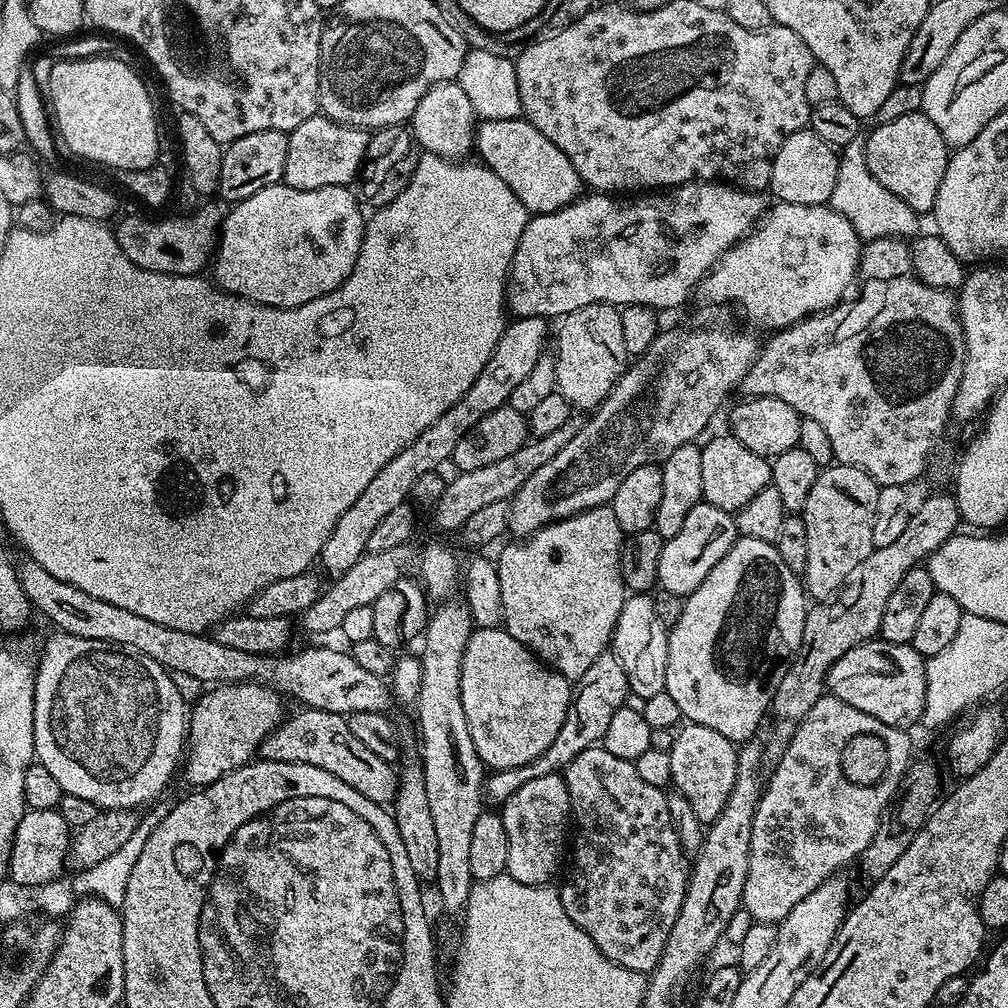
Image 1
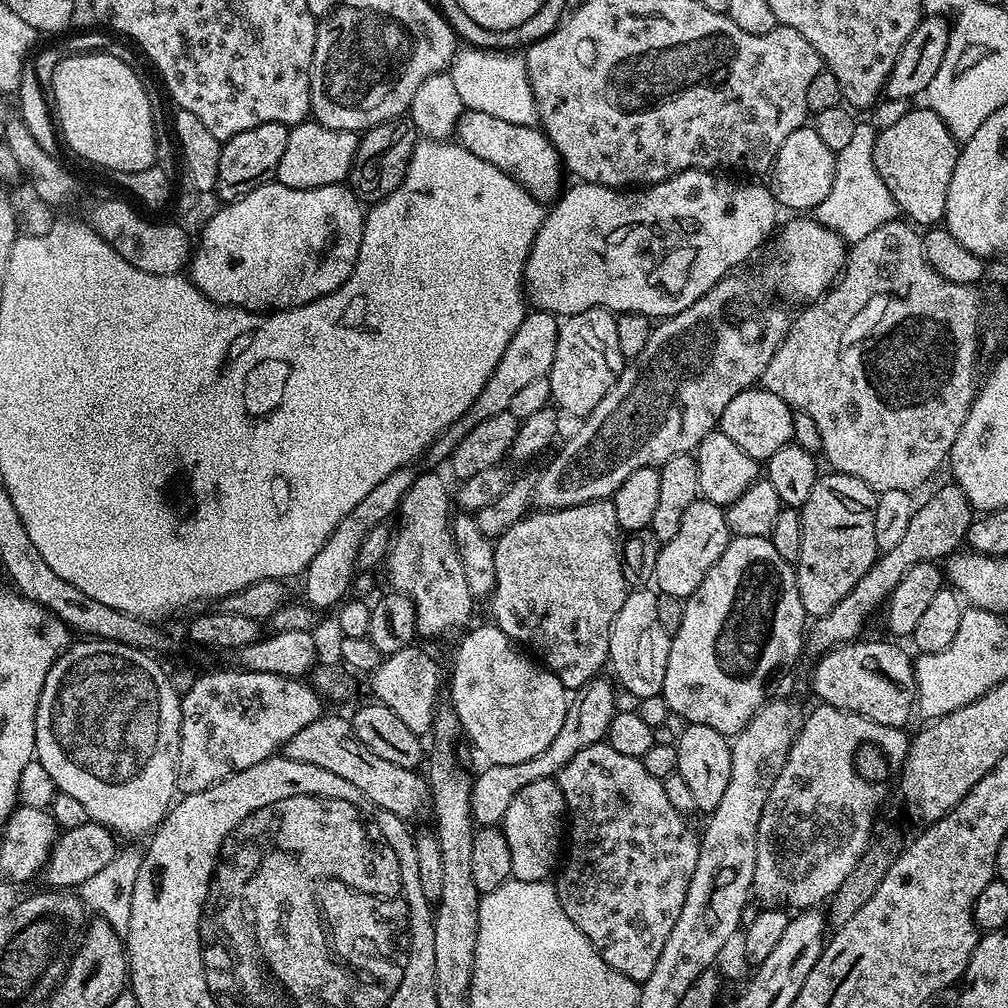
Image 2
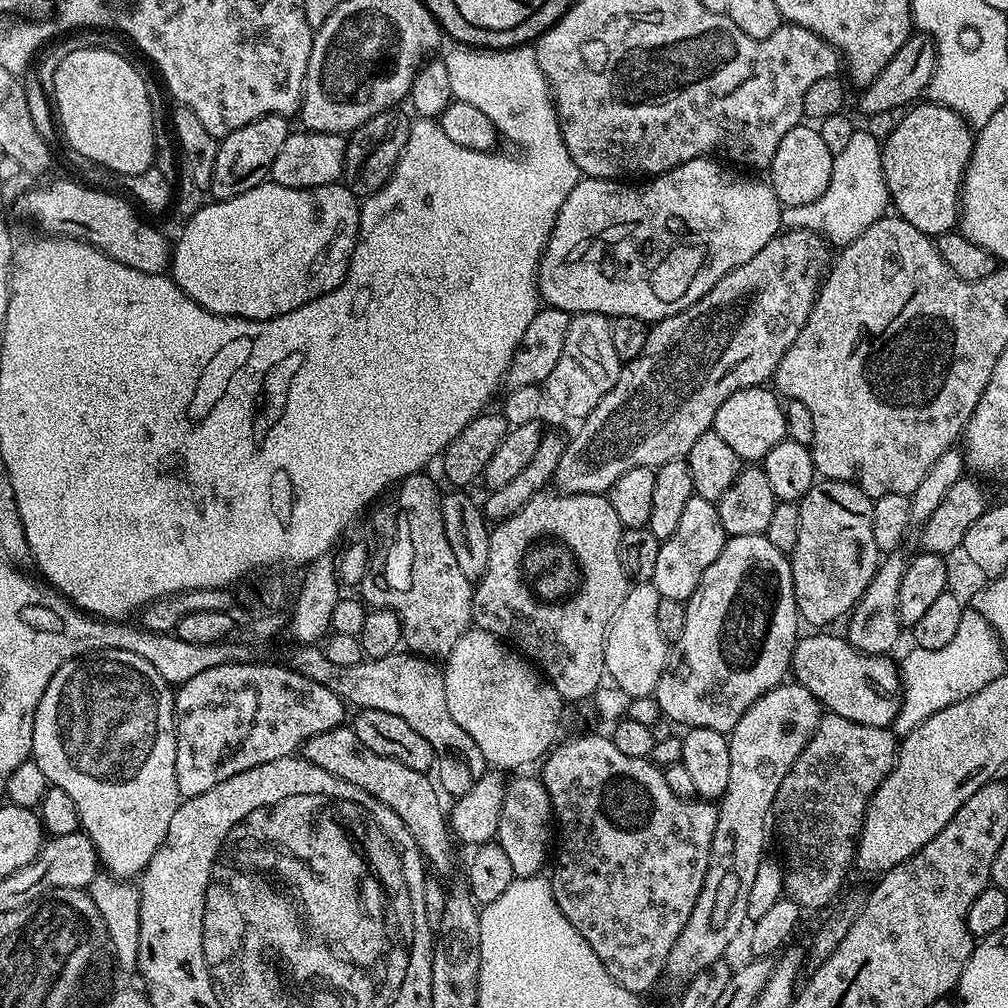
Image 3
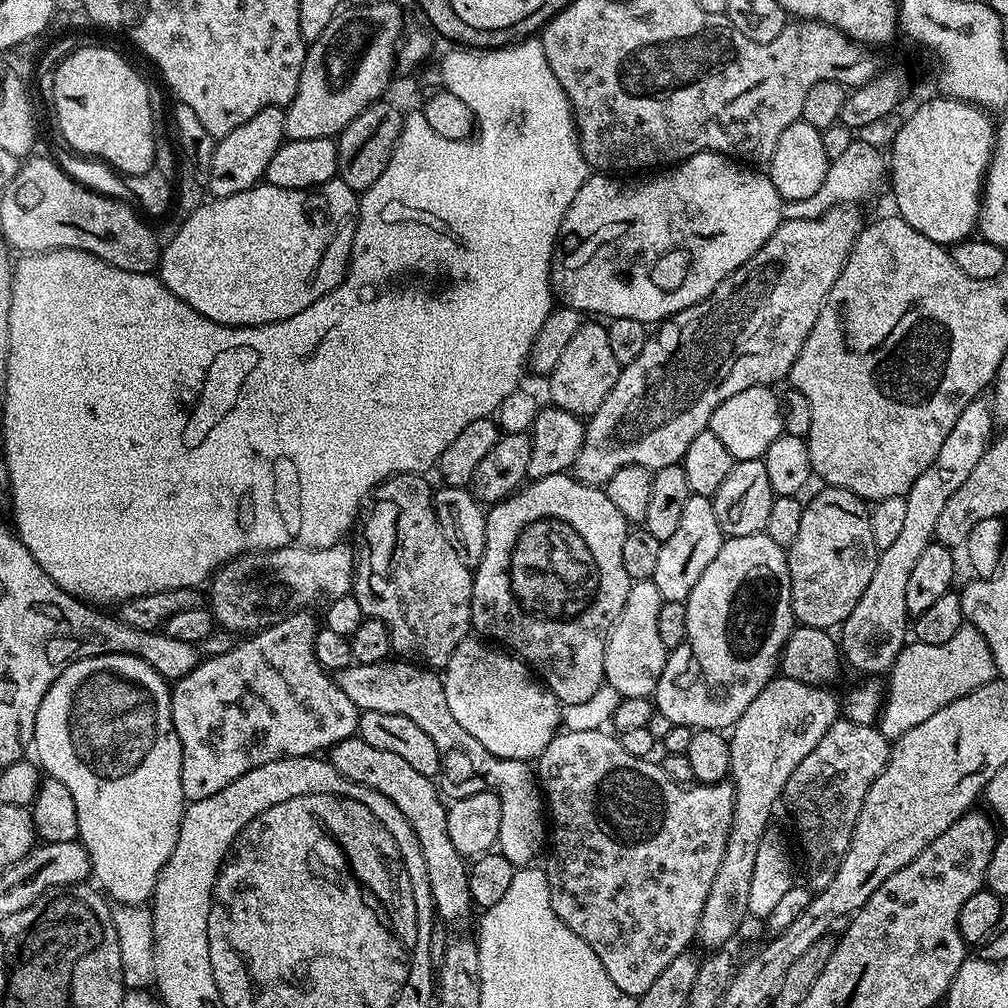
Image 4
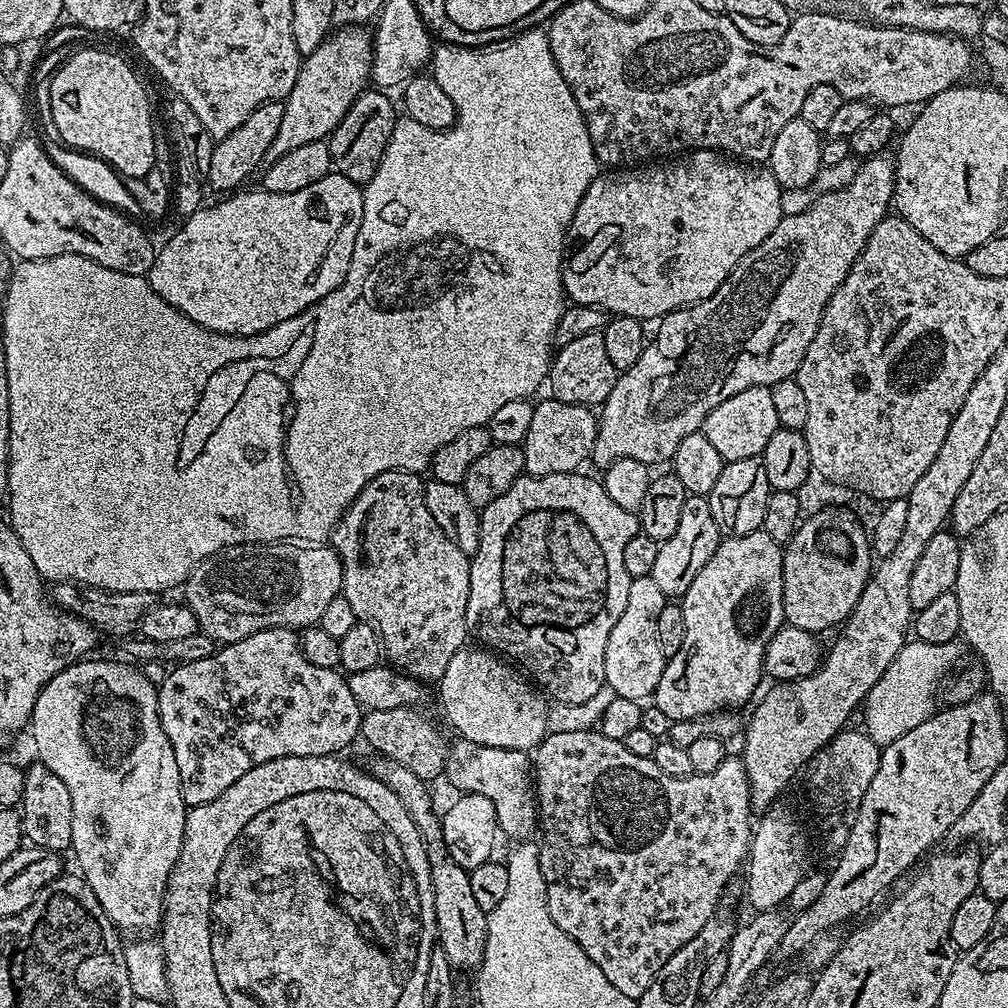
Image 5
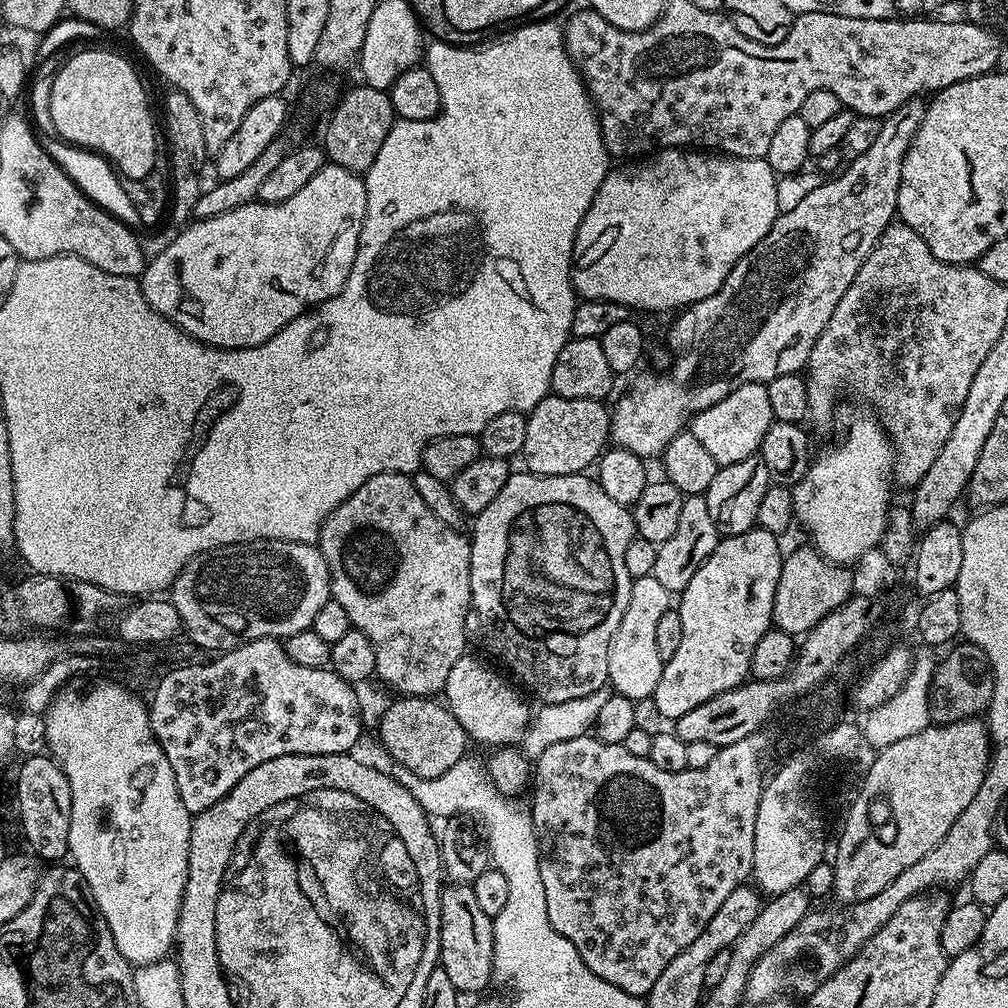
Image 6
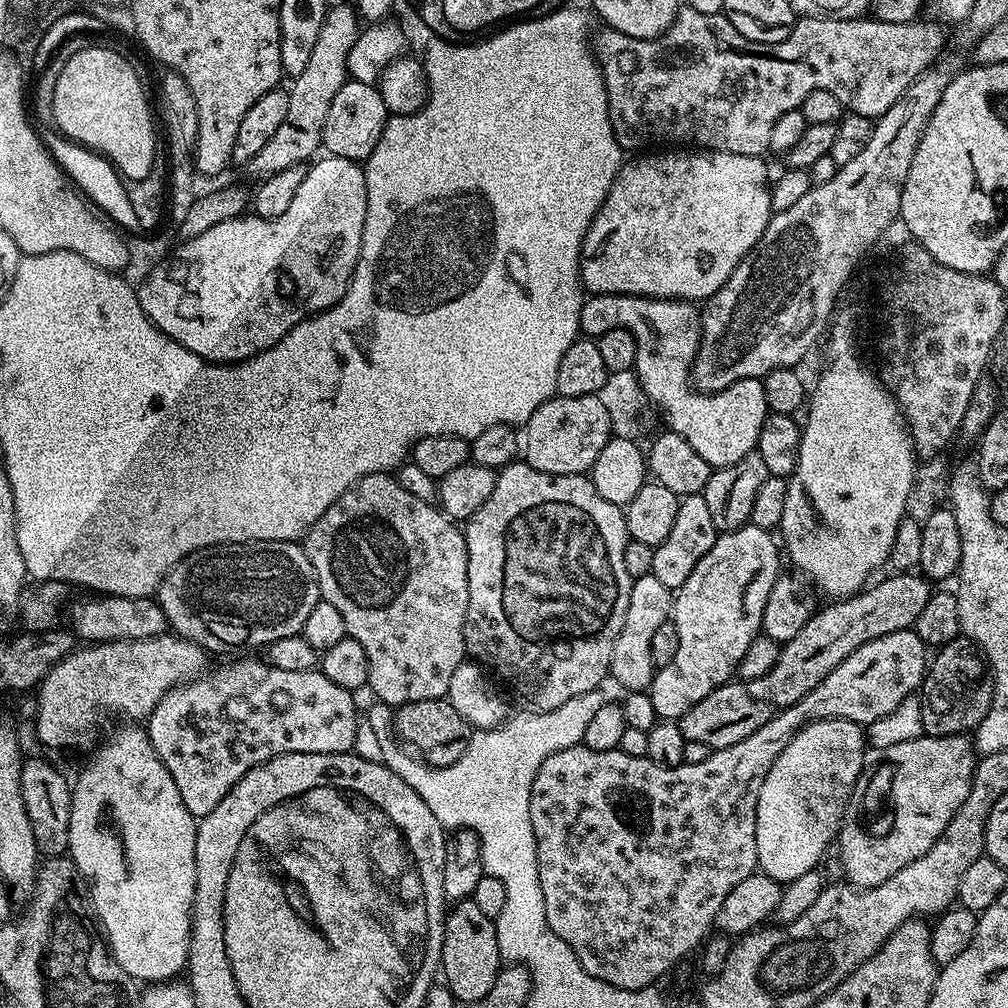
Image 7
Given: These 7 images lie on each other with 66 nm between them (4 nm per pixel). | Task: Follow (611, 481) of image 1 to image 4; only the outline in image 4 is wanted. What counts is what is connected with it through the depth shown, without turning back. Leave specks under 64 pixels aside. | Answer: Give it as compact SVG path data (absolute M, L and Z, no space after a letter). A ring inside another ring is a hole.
M840 204L837 208L828 209L826 214L822 214L816 220L784 220L778 226L778 230L774 230L774 234L770 234L770 238L761 246L758 254L754 254L754 258L750 258L745 264L738 266L738 270L729 274L707 298L686 310L675 312L663 321L649 335L646 346L642 346L642 354L638 354L638 358L634 358L634 362L621 367L618 382L614 382L614 390L610 390L610 394L606 394L606 402L602 402L602 406L598 406L598 410L593 416L587 417L582 450L578 450L578 458L570 469L571 475L583 484L603 486L608 483L610 478L614 478L614 474L618 474L618 470L622 470L622 466L646 466L655 470L671 464L680 464L686 450L690 450L690 442L694 442L694 438L698 438L698 434L706 431L714 410L718 410L718 406L722 402L726 402L726 398L734 398L734 394L742 394L742 390L750 390L750 386L759 384L772 386L775 385L775 380L780 380L783 376L785 379L792 371L794 358L798 358L798 350L802 350L810 330L814 330L814 322L818 322L818 314L822 310L826 294L830 294L830 286L834 286L834 282L838 282L838 274L842 274L842 266L846 266L846 258L850 254L854 242L860 236L862 219L860 220L856 211L857 209L851 204Z

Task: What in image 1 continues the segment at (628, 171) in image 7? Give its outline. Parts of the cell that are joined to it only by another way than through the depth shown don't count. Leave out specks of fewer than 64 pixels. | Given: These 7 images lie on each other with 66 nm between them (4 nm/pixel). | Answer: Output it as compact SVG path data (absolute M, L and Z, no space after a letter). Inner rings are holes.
M698 180L690 184L681 184L678 188L665 191L663 194L636 194L631 198L621 198L616 194L587 194L581 195L574 203L559 208L557 212L541 212L533 215L528 221L526 230L522 230L522 238L514 250L512 266L508 269L506 281L506 308L513 317L543 316L545 318L563 318L569 316L574 310L582 310L582 306L591 304L641 304L657 310L676 308L688 295L693 295L694 289L700 281L707 276L708 271L720 261L720 257L743 240L752 231L757 220L764 215L766 203L764 196L737 188L723 182L709 182Z

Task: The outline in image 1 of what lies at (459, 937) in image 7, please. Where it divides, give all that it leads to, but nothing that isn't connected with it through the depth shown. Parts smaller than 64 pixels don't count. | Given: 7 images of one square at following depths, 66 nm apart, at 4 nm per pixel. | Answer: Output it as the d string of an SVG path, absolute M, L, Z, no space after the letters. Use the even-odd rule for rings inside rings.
M304 708L297 716L285 719L261 742L259 755L274 762L302 762L306 766L319 766L354 786L358 794L370 798L373 806L391 805L396 797L397 773L389 761L378 758L367 746L354 738L347 719L341 713Z

